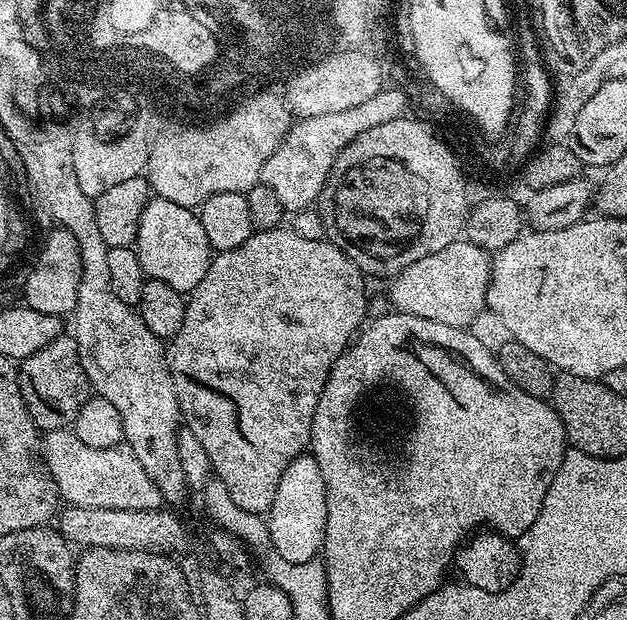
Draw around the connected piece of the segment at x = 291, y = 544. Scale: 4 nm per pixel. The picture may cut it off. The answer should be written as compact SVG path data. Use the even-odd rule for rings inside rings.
M300 453L283 471L274 502L266 513L271 549L286 562L297 564L315 559L323 549L327 513L325 483L318 462L311 453Z

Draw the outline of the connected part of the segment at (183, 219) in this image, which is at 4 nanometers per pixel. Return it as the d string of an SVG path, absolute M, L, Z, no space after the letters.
M159 198L149 199L146 210L142 210L134 247L147 279L166 282L166 286L174 286L174 290L185 294L191 294L198 282L206 278L206 270L214 255L199 215L186 206L178 206L178 202Z

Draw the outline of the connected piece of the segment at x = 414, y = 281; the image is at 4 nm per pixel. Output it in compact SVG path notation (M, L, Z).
M461 238L412 262L391 279L390 300L393 309L415 317L430 318L455 328L468 328L487 307L488 283L491 280L489 253Z

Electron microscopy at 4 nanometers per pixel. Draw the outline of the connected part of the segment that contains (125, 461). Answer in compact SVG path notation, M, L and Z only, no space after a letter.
M57 430L43 437L42 459L60 491L61 501L74 507L154 511L165 503L154 478L150 478L150 474L142 470L142 462L123 447L98 449L86 446L72 430Z

